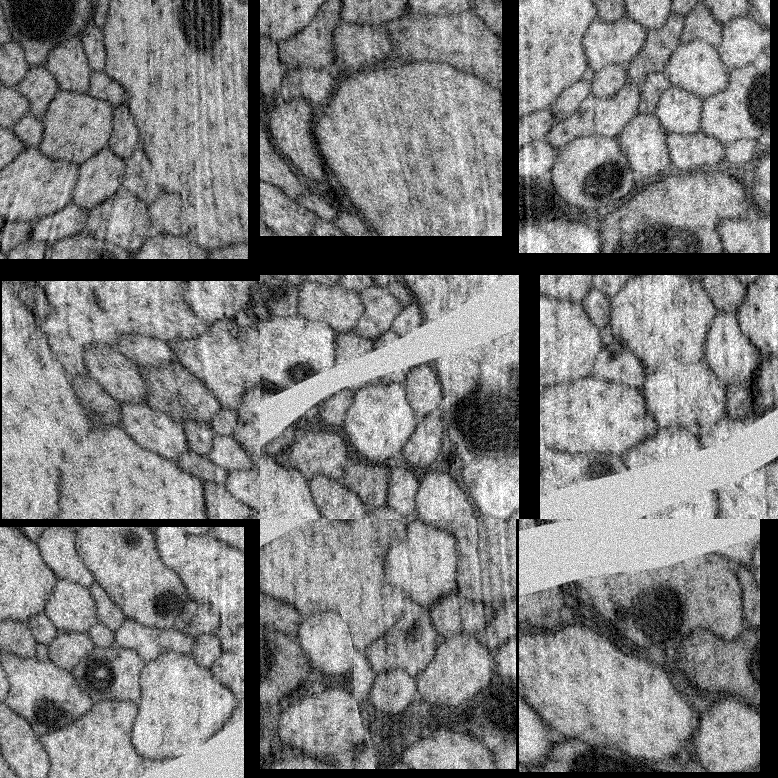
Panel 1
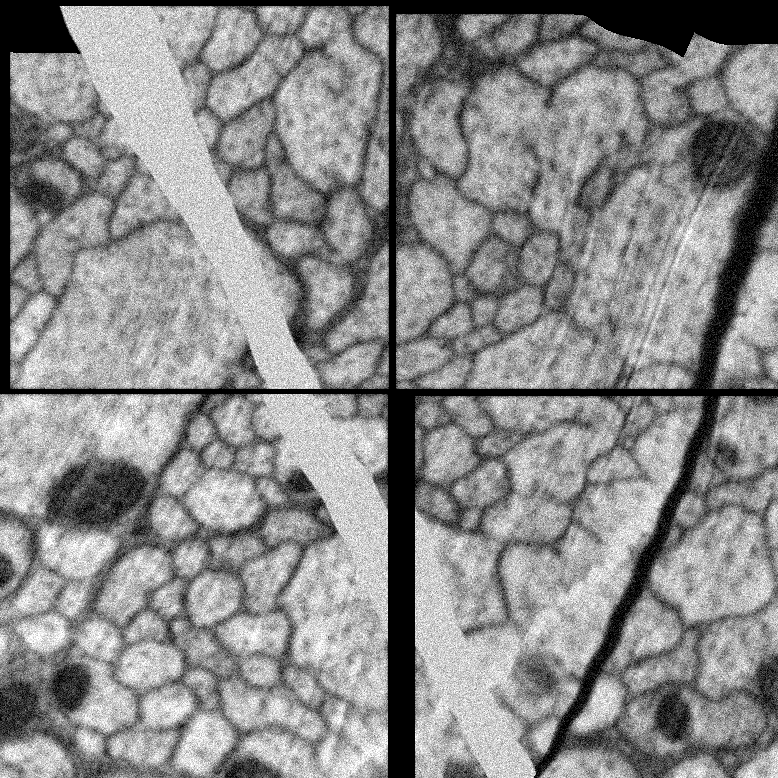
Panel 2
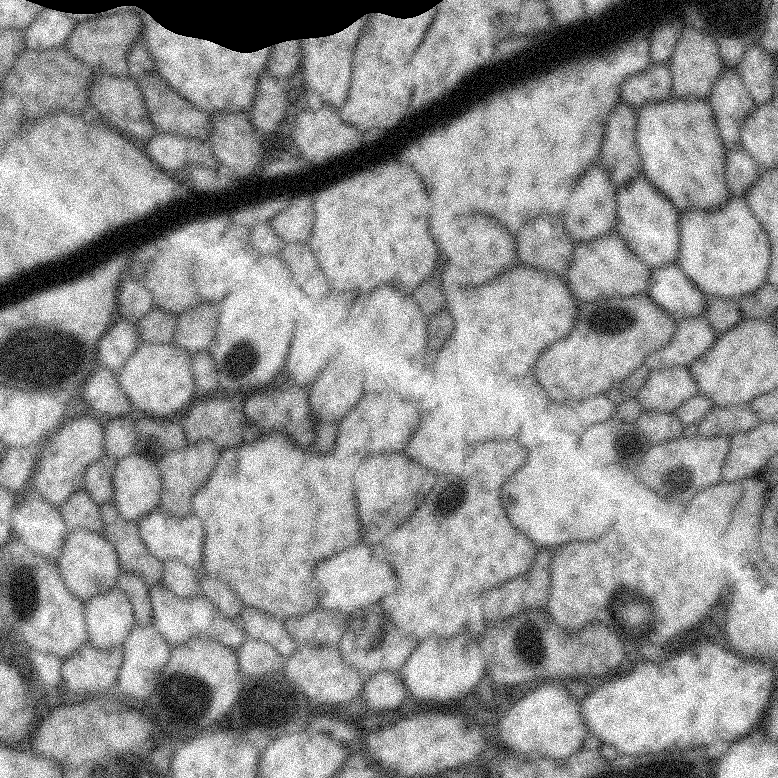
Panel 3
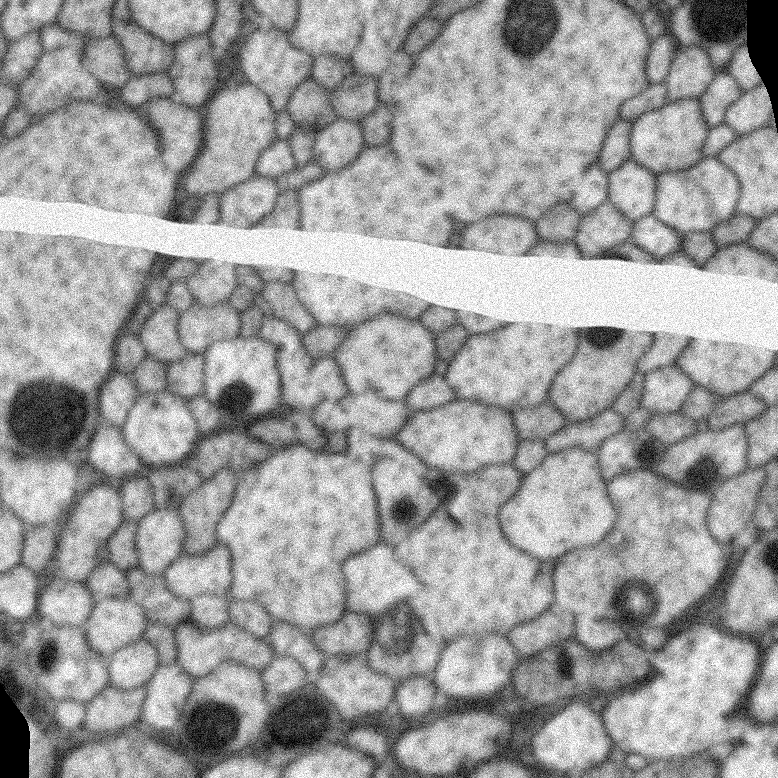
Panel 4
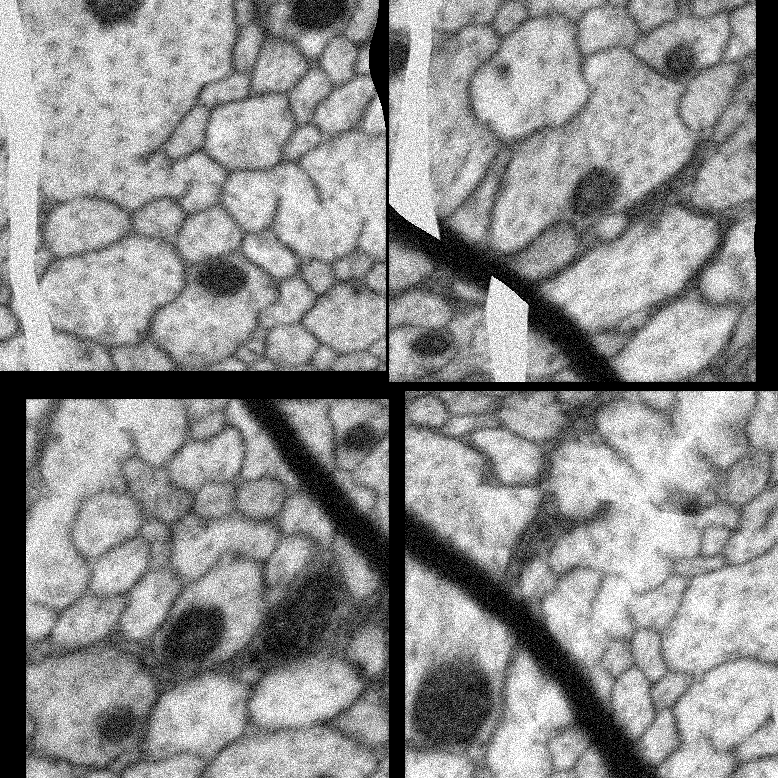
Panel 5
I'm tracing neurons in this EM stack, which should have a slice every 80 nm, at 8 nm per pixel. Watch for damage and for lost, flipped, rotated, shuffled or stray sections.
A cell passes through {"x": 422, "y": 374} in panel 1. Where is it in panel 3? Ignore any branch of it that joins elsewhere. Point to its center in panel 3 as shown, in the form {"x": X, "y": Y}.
{"x": 121, "y": 345}

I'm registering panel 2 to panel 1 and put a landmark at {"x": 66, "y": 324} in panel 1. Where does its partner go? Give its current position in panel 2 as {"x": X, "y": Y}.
{"x": 569, "y": 210}

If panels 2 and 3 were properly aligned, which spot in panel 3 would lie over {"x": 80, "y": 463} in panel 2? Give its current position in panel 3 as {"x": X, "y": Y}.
{"x": 23, "y": 327}

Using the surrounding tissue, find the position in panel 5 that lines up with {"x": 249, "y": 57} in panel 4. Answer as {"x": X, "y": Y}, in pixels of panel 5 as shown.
{"x": 612, "y": 421}

